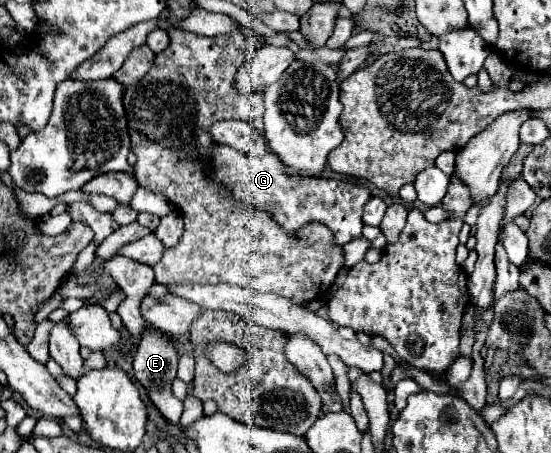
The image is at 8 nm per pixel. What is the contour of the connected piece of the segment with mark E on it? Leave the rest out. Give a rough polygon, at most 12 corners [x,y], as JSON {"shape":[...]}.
{"shape":[[147,326],[133,360],[135,378],[175,424],[183,402],[171,394],[175,340]]}

